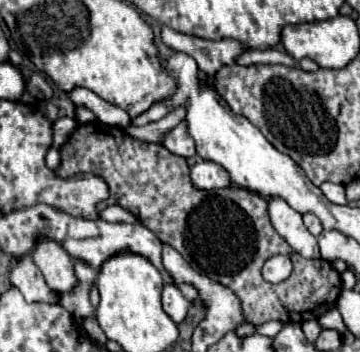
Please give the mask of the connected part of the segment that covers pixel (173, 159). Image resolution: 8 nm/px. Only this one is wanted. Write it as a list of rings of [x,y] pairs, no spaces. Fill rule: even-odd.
[[[97,121],[77,125],[59,151],[61,163],[55,175],[61,179],[81,173],[99,175],[109,185],[111,195],[99,203],[97,209],[101,211],[107,205],[129,209],[163,243],[175,247],[195,271],[233,289],[241,301],[245,321],[253,325],[271,319],[301,323],[305,313],[315,311],[315,319],[319,319],[325,311],[335,307],[341,293],[339,271],[333,265],[329,267],[323,259],[305,259],[291,251],[289,243],[269,223],[263,197],[237,185],[211,191],[197,189],[191,183],[189,167],[183,157],[169,153],[161,145],[139,141],[121,127],[109,127]],[[273,255],[287,255],[293,261],[293,273],[281,285],[265,283],[261,277],[263,263]]]

